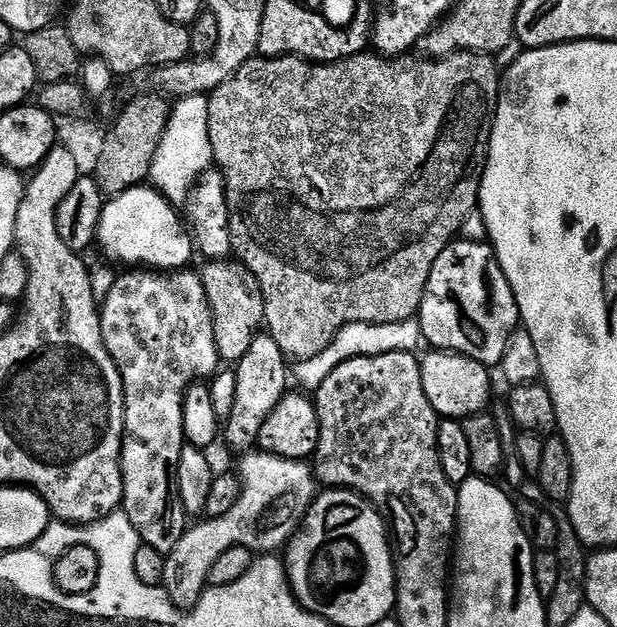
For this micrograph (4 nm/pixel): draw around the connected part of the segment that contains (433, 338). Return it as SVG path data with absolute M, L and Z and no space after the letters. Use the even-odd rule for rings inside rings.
M455 240L446 246L444 252L440 252L436 264L432 264L422 307L418 309L416 317L422 325L423 339L427 343L431 342L435 351L462 354L487 368L501 367L504 348L508 348L508 340L519 329L520 319L516 296L504 276L493 246L486 242L465 240Z

